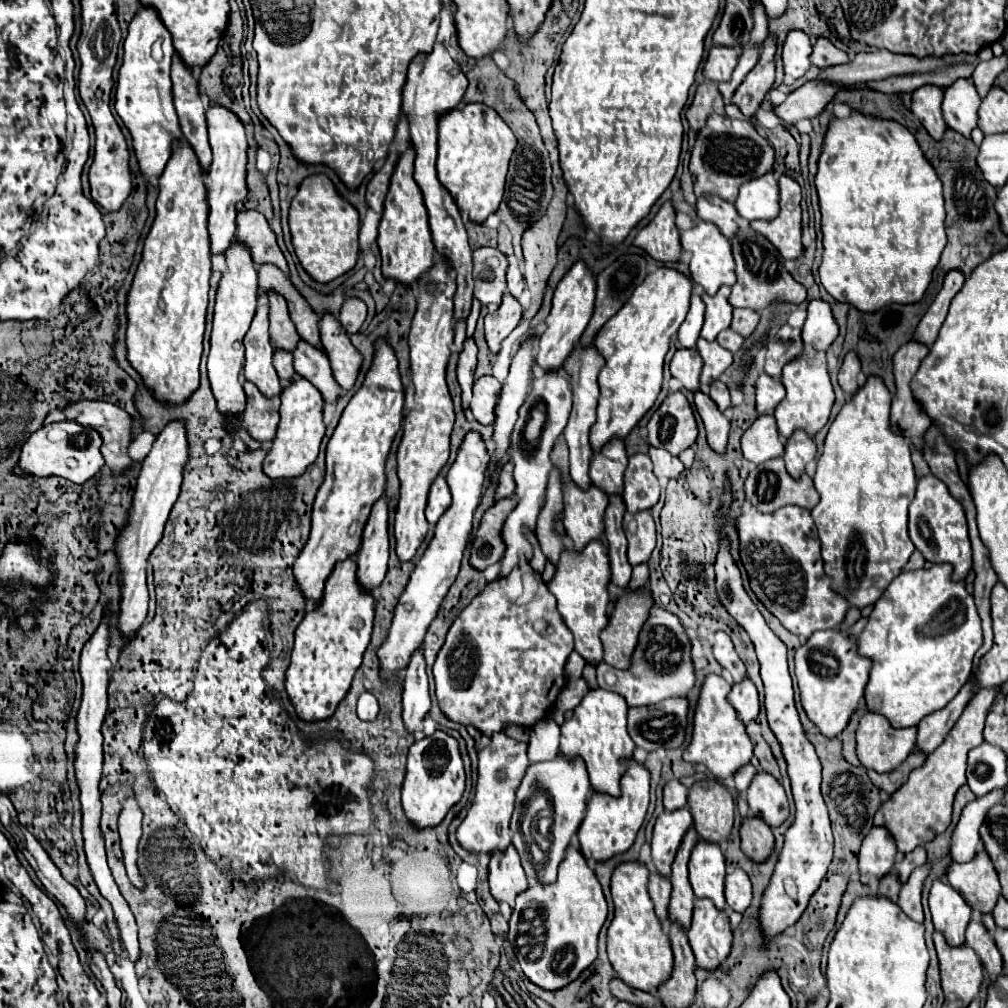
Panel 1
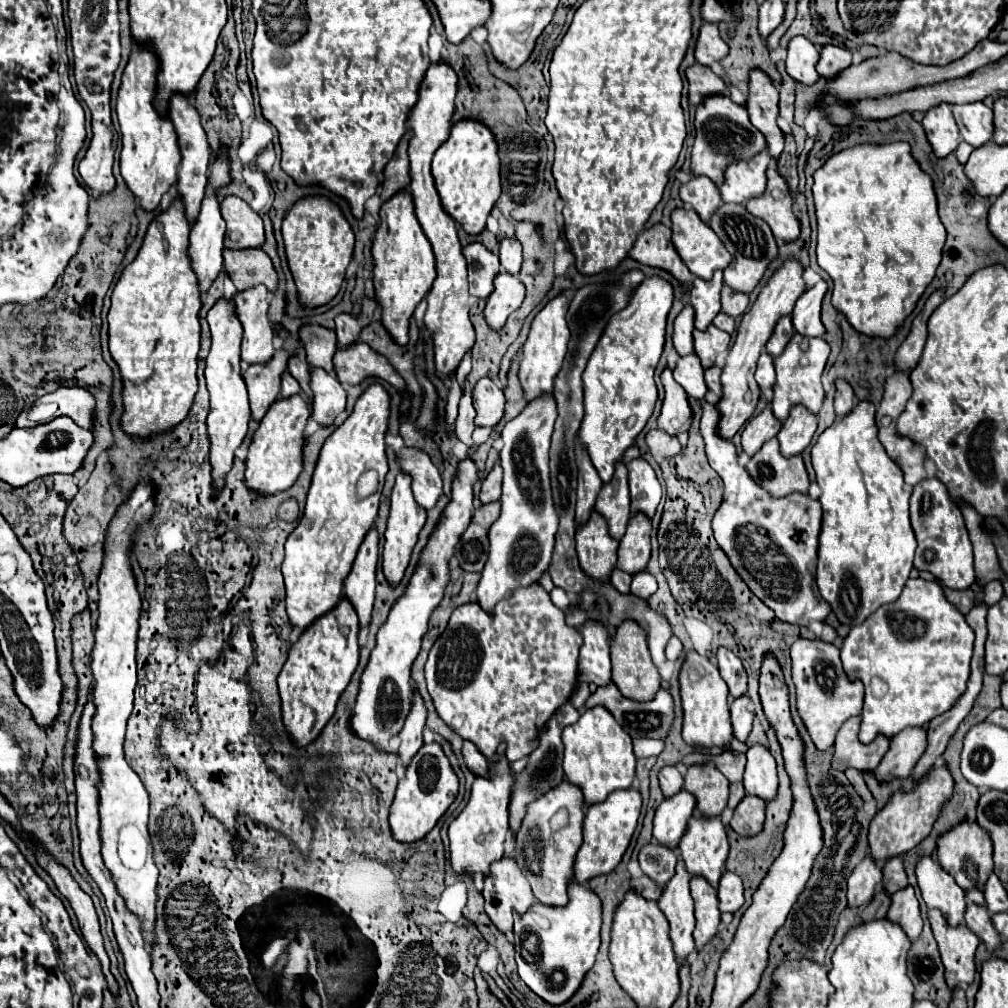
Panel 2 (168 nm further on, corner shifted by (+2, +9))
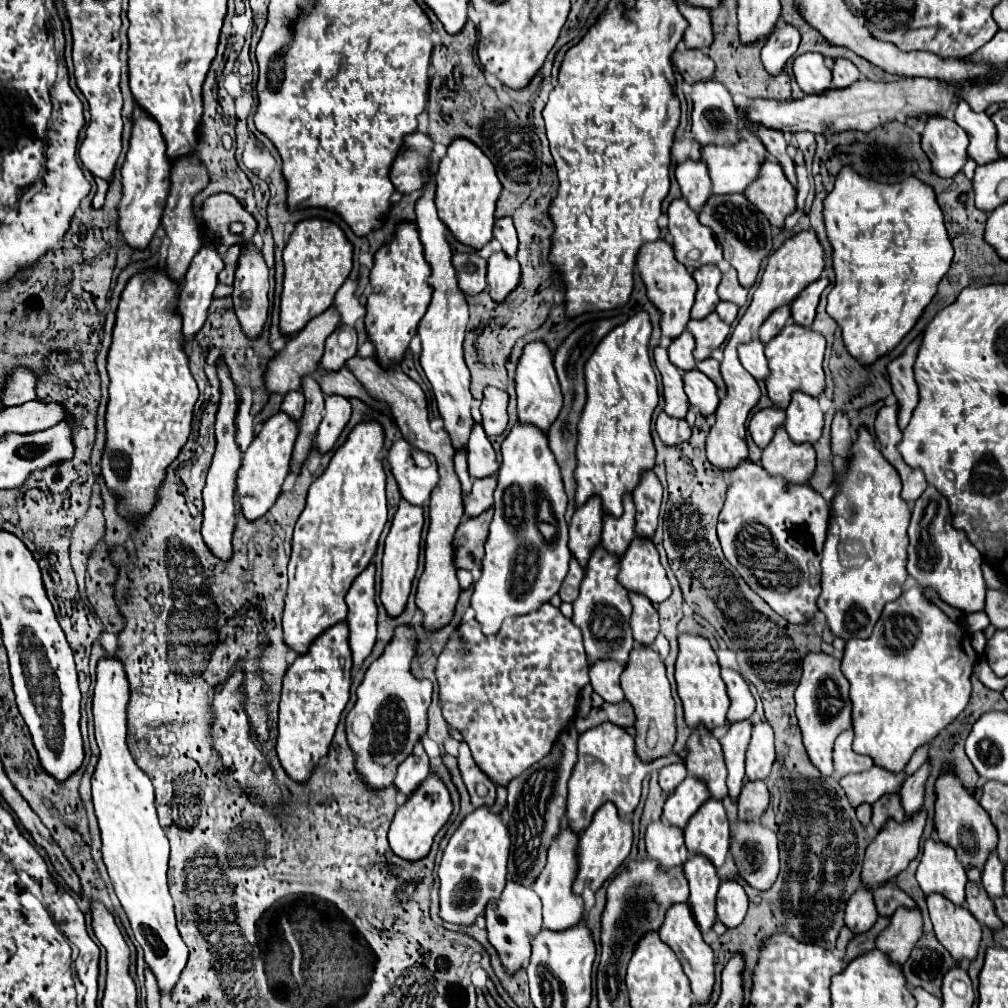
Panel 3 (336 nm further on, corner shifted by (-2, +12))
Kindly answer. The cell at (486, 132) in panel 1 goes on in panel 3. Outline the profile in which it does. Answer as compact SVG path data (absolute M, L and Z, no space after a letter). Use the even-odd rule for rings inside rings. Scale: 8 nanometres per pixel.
M455 140L437 166L435 186L435 206L441 222L457 242L481 250L493 238L495 202L501 192L493 162L475 144L469 144L469 140Z

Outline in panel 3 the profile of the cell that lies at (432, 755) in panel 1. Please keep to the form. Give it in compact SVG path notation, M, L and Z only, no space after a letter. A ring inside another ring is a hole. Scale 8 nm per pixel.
M429 774L429 780L425 780L425 784L421 784L421 788L417 788L417 792L397 808L397 814L389 828L389 848L393 850L393 854L411 862L425 858L429 854L433 838L449 820L451 810L453 804L445 784L435 774Z

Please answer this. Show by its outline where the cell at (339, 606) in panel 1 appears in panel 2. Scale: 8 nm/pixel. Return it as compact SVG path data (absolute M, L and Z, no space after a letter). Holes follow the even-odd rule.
M347 597L331 611L315 619L291 645L289 657L279 673L283 721L299 747L311 743L335 713L335 703L345 691L359 661L359 617Z

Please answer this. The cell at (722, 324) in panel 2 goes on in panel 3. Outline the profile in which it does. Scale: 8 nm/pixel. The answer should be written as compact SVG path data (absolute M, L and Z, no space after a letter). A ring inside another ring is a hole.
M719 302L717 308L715 308L715 312L717 312L727 324L733 324L733 320L737 318L737 310L739 310L739 306L737 306L737 304L731 304L731 302Z

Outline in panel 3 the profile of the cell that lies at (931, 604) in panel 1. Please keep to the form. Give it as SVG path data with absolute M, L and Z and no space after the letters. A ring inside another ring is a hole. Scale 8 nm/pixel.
M915 586L901 594L895 602L885 606L881 620L875 624L873 634L867 640L849 640L845 646L841 672L851 684L853 704L853 750L857 754L873 758L873 764L893 774L903 772L913 752L929 744L945 726L949 726L971 696L971 674L977 662L977 652L971 646L969 634L951 622L935 604L921 596L921 588Z

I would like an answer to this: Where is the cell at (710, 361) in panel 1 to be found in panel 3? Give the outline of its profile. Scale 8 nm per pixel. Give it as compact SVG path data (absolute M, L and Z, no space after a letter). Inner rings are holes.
M711 312L709 316L701 320L689 320L687 330L693 334L695 344L697 344L693 352L695 360L705 360L711 356L715 348L719 348L725 342L731 326L725 324L715 312Z

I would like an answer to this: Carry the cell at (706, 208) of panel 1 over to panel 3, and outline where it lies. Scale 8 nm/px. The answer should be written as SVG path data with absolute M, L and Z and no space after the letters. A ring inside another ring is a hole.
M687 158L685 162L677 164L675 178L677 178L683 198L687 200L691 210L699 212L703 208L705 200L711 196L711 180L709 180L709 172L707 172L705 164Z

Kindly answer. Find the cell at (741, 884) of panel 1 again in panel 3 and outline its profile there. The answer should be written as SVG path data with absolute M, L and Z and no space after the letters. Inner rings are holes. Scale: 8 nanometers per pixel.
M725 880L717 892L717 920L727 928L737 928L747 914L747 894L741 884Z

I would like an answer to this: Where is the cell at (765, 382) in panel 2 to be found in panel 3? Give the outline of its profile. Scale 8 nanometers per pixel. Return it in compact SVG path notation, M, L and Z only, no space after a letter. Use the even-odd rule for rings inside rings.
M753 338L749 342L739 344L737 354L739 354L743 368L755 380L763 380L767 376L767 360L765 360L765 354L763 354L763 342L759 338Z

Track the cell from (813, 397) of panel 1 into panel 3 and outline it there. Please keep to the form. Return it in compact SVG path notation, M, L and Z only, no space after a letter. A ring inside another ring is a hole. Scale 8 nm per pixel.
M789 322L773 340L765 344L765 356L769 362L769 376L765 378L765 388L773 404L781 404L787 408L791 394L801 390L809 396L821 396L825 388L825 374L823 374L823 354L825 354L825 338L805 326Z

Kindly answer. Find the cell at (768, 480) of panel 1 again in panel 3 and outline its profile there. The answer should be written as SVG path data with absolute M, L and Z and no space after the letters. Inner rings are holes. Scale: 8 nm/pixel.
M779 426L763 450L761 464L773 476L783 476L793 484L805 484L815 470L815 450L811 444L791 442L785 428Z

